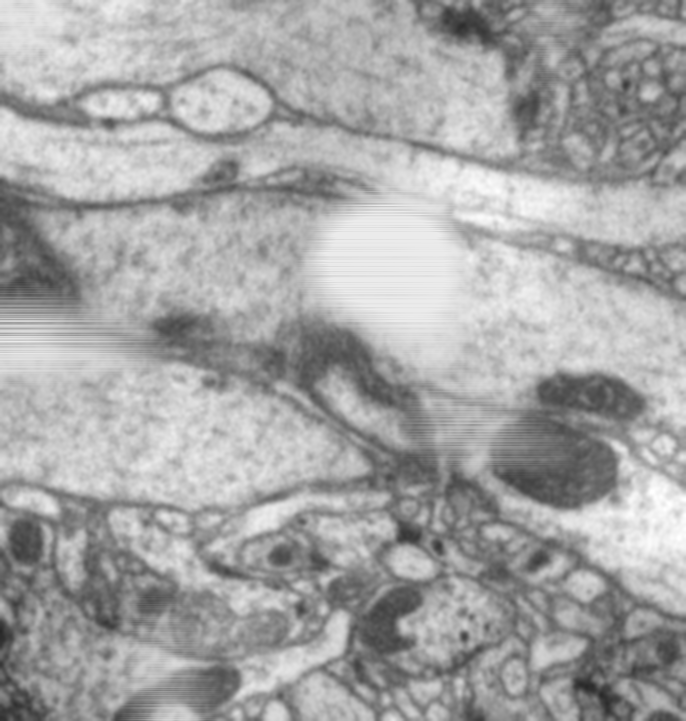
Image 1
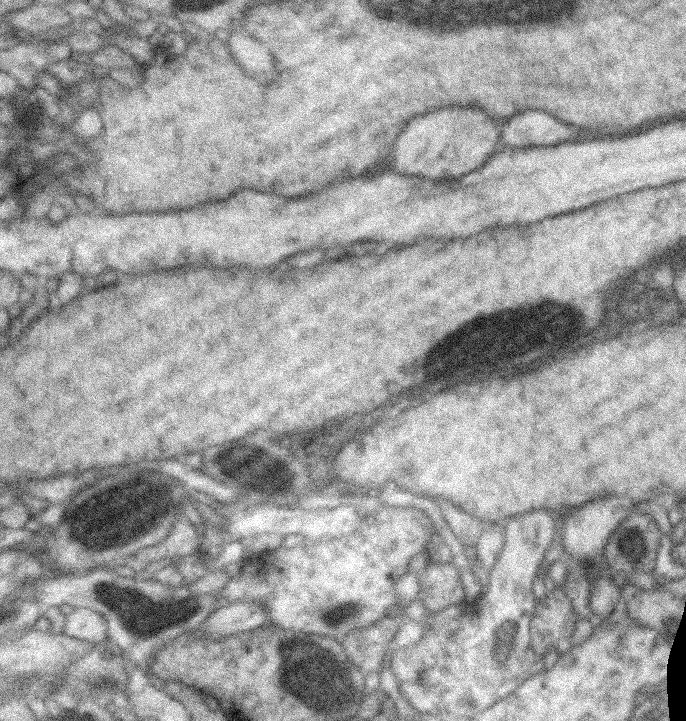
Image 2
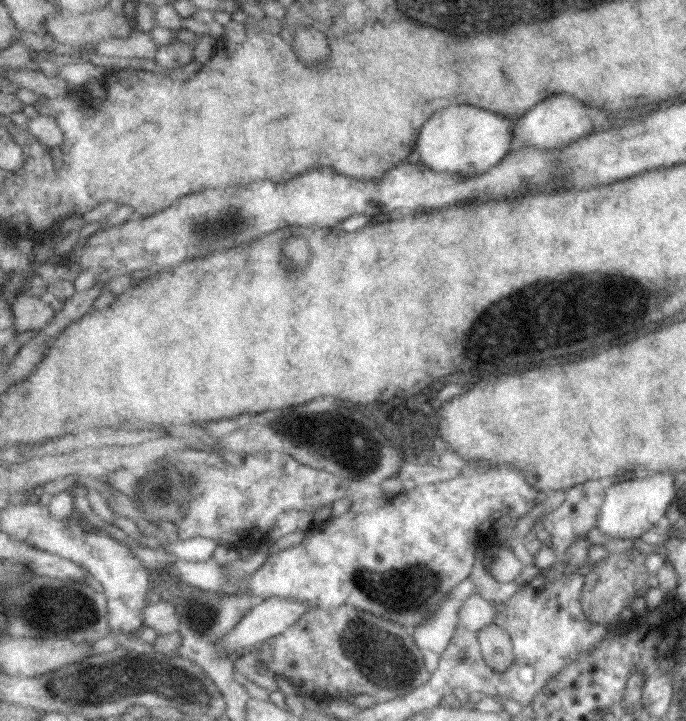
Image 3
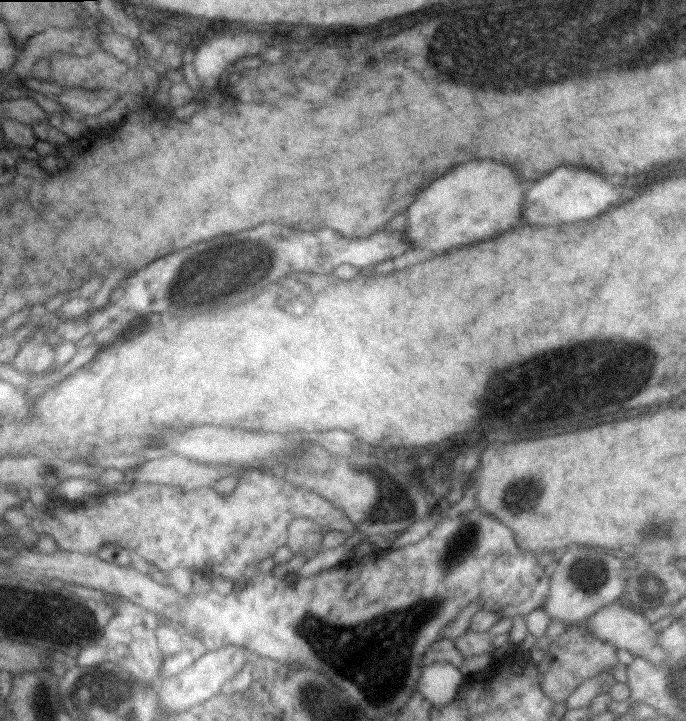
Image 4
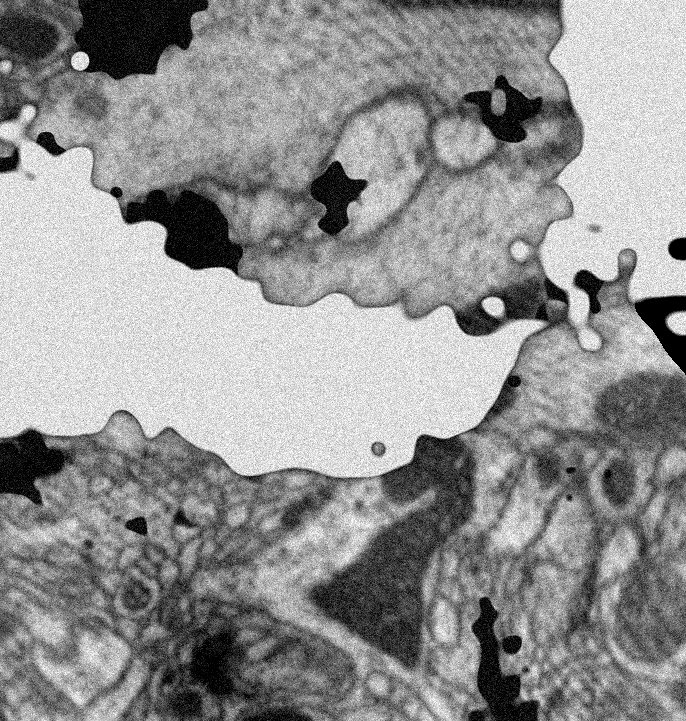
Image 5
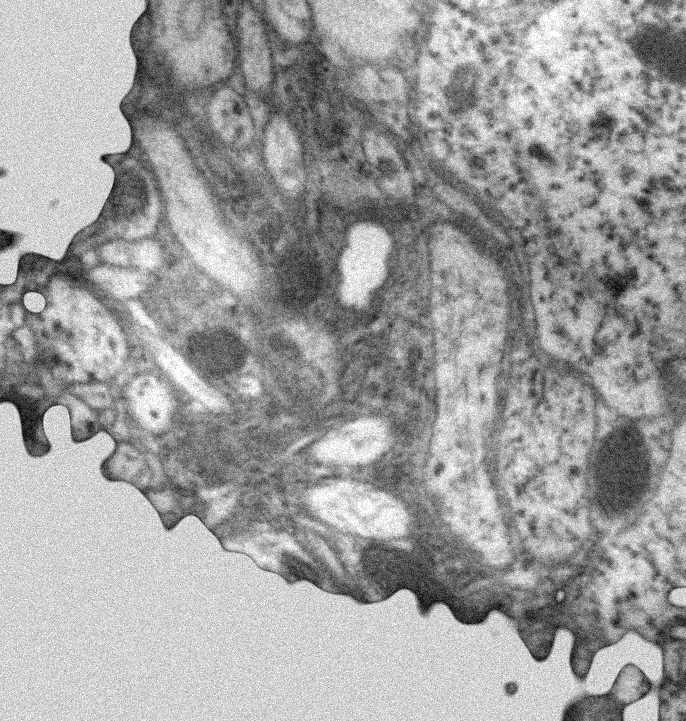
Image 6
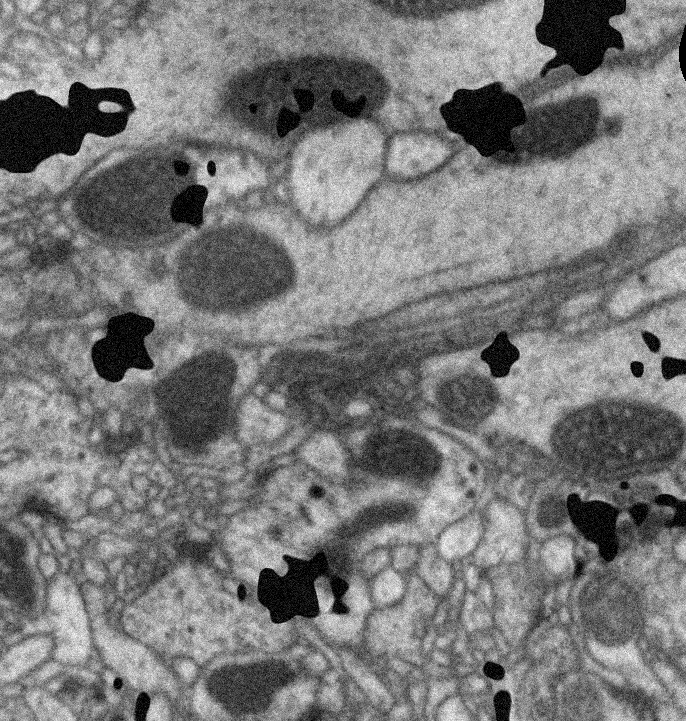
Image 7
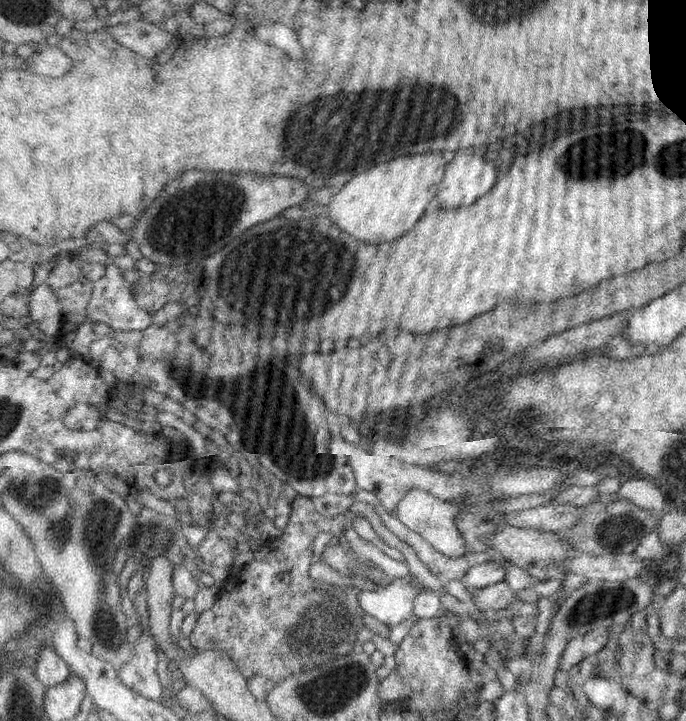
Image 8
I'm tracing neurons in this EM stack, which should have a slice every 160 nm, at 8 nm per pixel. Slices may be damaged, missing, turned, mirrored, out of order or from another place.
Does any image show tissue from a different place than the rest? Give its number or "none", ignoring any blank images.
6

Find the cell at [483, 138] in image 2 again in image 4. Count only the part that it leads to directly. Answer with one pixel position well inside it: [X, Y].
[475, 201]

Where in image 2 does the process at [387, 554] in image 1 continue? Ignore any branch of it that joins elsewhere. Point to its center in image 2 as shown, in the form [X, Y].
[240, 616]

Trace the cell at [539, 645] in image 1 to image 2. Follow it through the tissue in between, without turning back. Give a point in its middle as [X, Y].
[148, 702]

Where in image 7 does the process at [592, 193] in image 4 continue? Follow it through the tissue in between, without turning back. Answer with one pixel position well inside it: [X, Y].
[411, 157]

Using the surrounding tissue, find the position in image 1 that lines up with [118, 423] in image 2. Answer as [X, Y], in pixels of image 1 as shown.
[563, 369]

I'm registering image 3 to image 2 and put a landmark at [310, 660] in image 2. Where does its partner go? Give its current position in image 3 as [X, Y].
[373, 634]

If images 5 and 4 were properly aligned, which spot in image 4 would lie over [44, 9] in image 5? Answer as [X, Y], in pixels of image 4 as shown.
[102, 48]

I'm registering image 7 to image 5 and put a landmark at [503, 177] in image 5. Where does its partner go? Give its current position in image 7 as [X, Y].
[476, 173]

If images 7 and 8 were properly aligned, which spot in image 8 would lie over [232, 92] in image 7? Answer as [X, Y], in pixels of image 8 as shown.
[317, 128]

